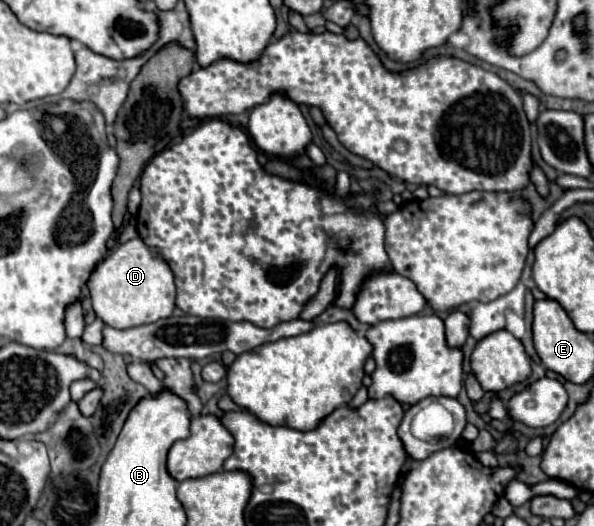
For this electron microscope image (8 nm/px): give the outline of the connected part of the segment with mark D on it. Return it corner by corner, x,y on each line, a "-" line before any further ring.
140,237
110,251
110,255
106,255
106,259
90,275
88,287
96,317
114,329
156,323
158,319
170,317
174,311
174,275
168,263

